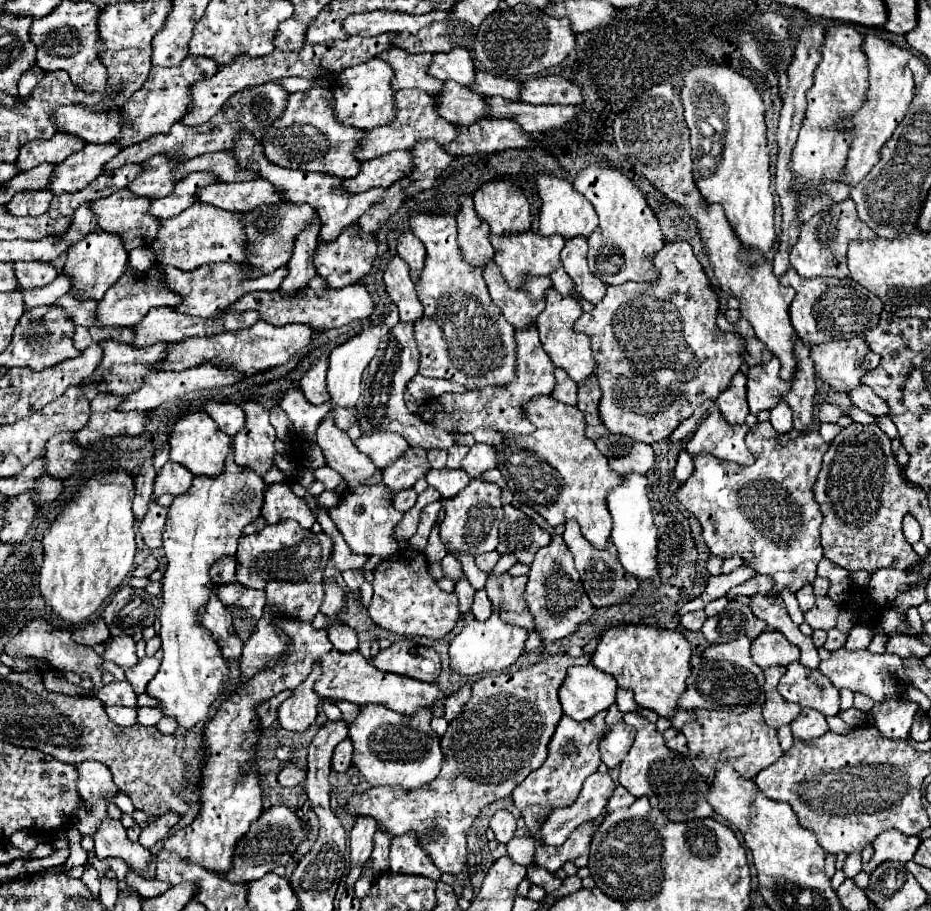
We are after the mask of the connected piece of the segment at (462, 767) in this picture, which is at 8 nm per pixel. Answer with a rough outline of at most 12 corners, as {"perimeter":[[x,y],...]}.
{"perimeter":[[554,655],[478,679],[442,773],[352,793],[344,813],[416,833],[442,873],[468,829],[542,765],[564,715]]}

